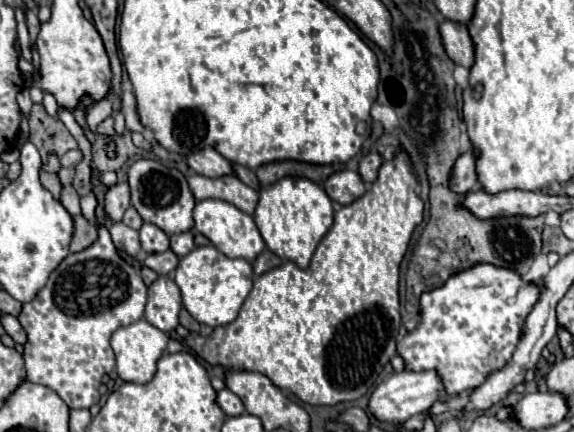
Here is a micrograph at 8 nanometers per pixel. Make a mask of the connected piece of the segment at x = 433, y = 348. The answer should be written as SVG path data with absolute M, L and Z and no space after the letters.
M476 263L476 267L456 271L442 287L420 295L420 323L398 341L398 355L404 359L404 369L436 369L450 399L462 391L480 387L490 373L502 369L512 359L524 321L538 303L542 289L542 283L524 283L510 267Z

